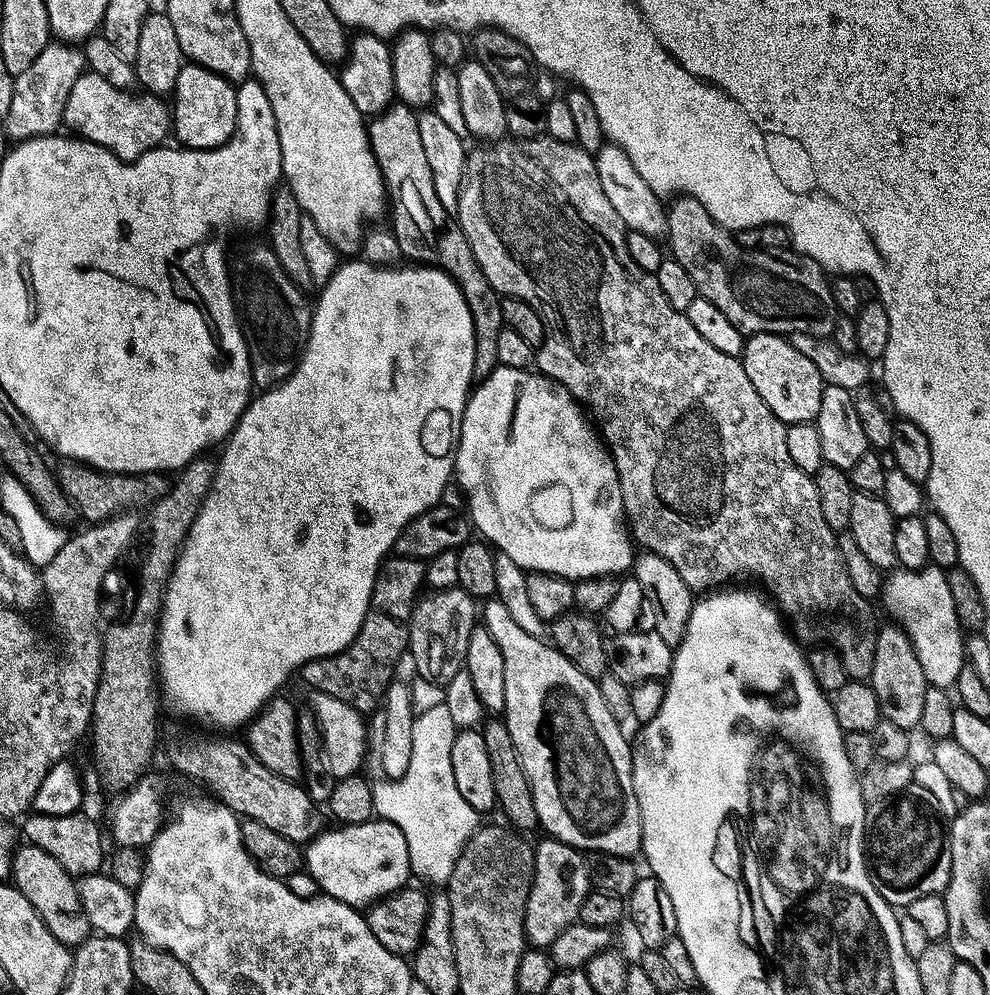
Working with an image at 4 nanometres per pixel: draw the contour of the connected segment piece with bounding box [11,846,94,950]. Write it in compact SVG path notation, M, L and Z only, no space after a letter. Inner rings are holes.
M33 846L22 848L15 853L12 862L11 879L14 881L14 887L26 894L26 898L30 898L30 906L38 910L50 934L54 934L58 942L62 942L70 950L79 948L90 939L94 931L91 922L83 913L77 881L44 850Z

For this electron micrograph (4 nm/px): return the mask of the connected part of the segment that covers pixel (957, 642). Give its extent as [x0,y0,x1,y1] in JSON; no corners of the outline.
[883,566,966,689]

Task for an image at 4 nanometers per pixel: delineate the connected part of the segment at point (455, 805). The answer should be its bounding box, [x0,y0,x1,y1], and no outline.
[373,706,478,885]

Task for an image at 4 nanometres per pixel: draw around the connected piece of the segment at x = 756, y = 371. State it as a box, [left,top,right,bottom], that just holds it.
[742,332,826,426]

